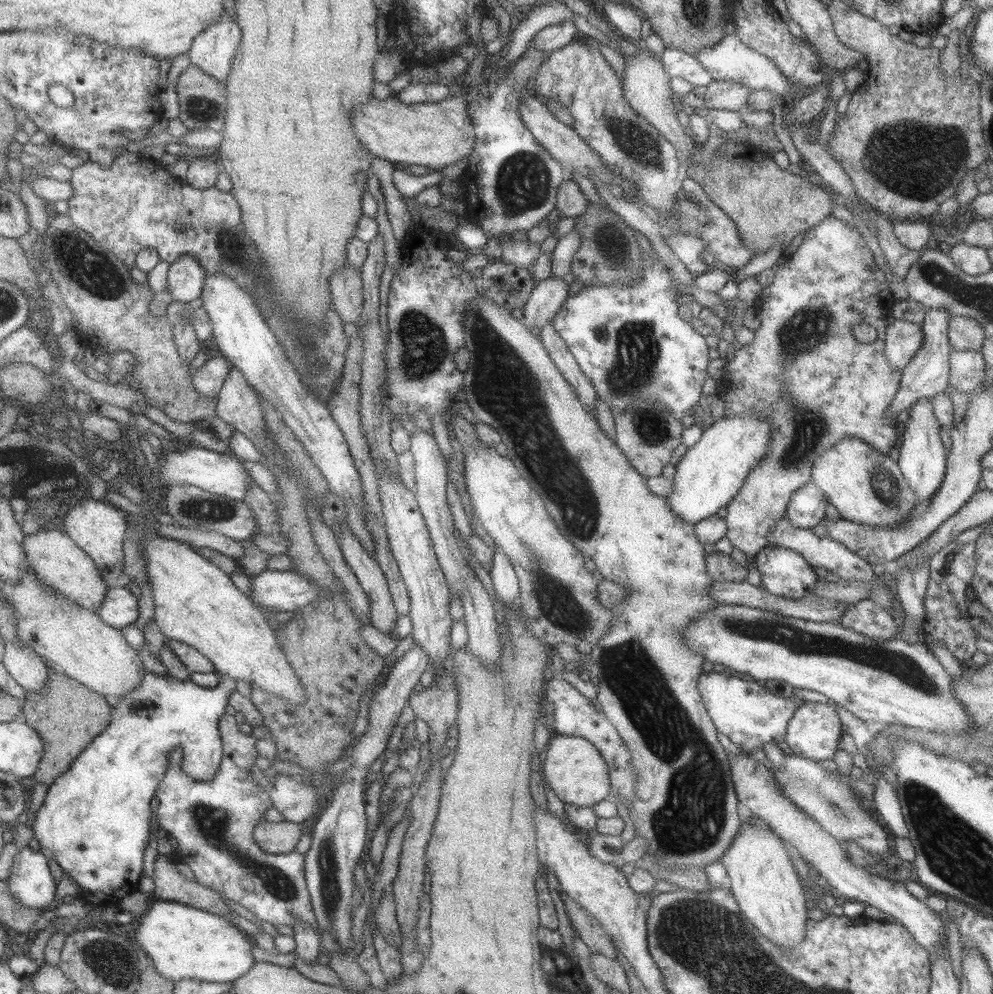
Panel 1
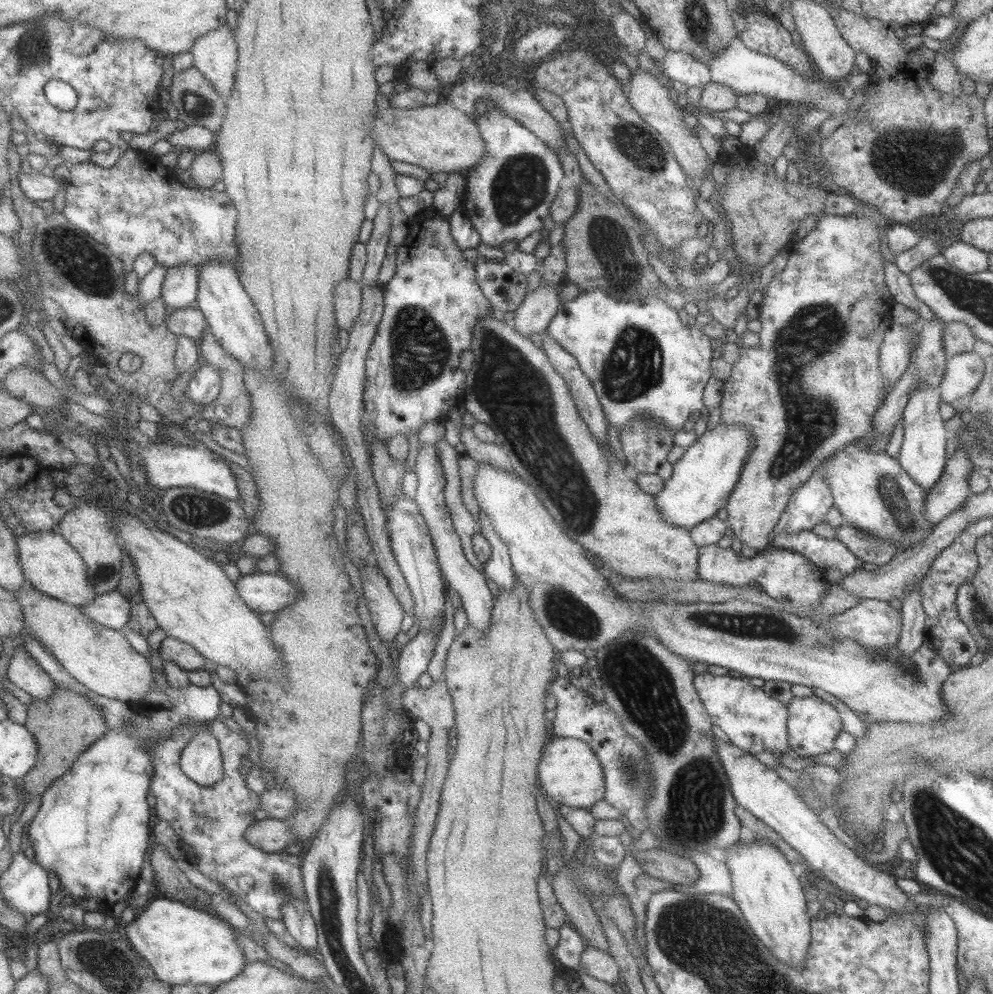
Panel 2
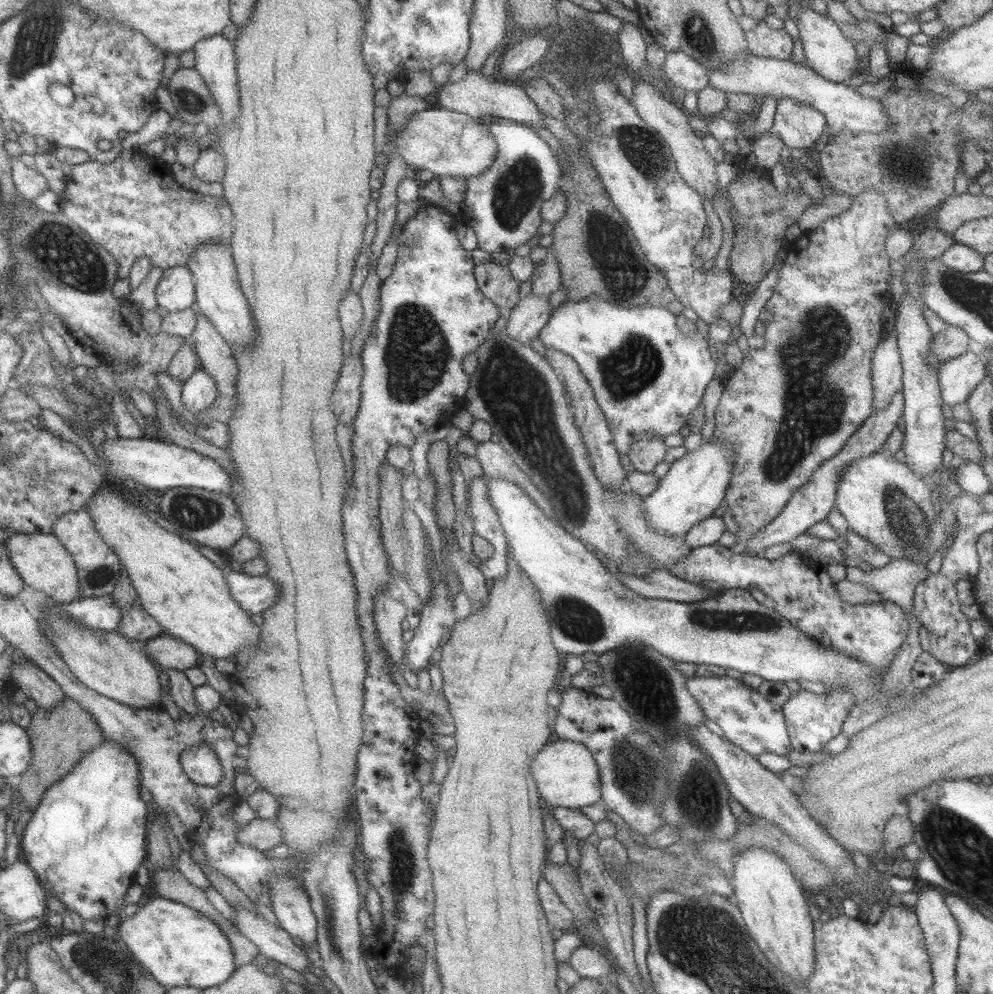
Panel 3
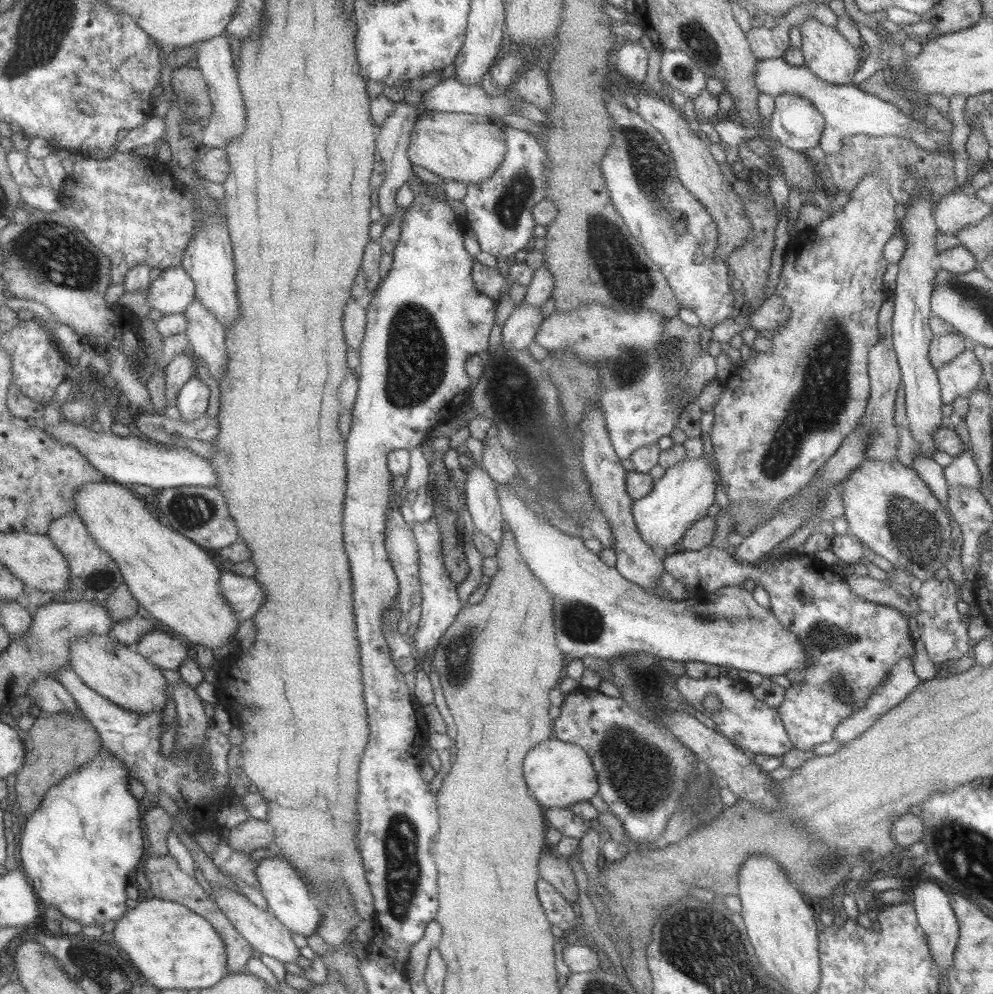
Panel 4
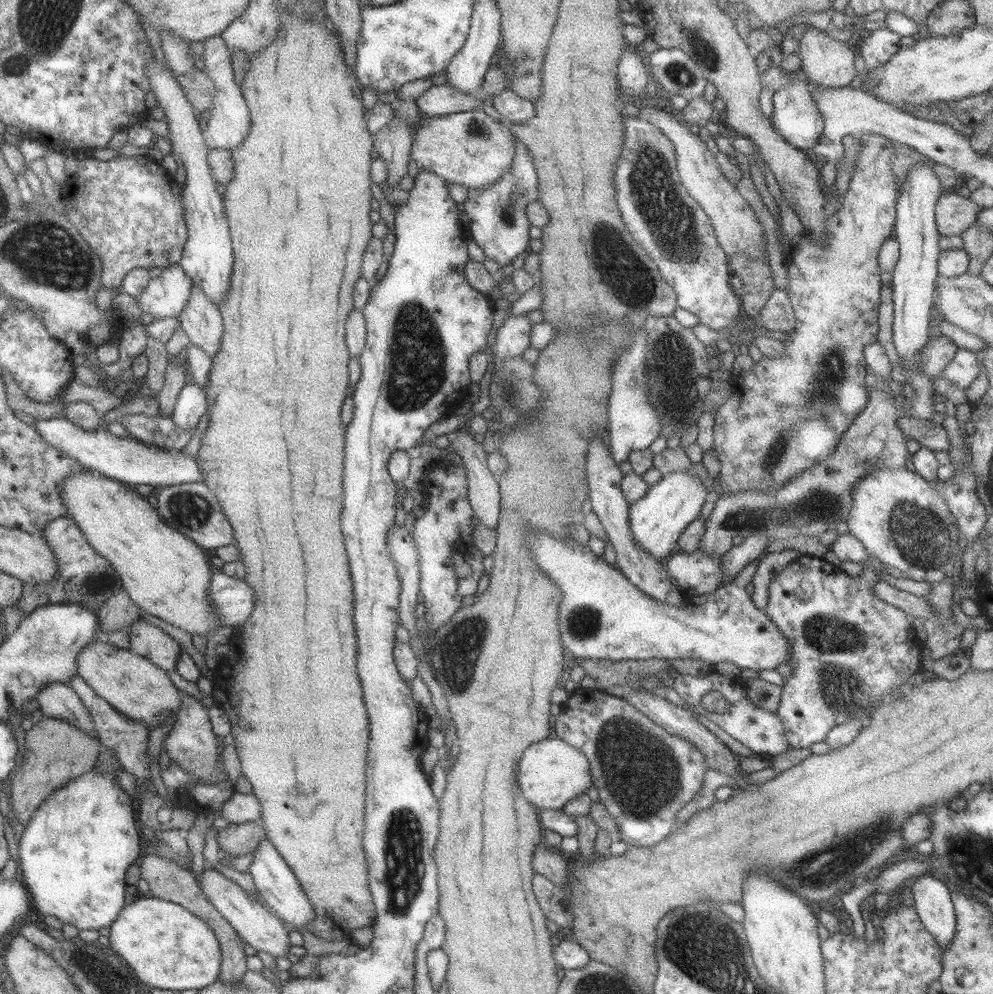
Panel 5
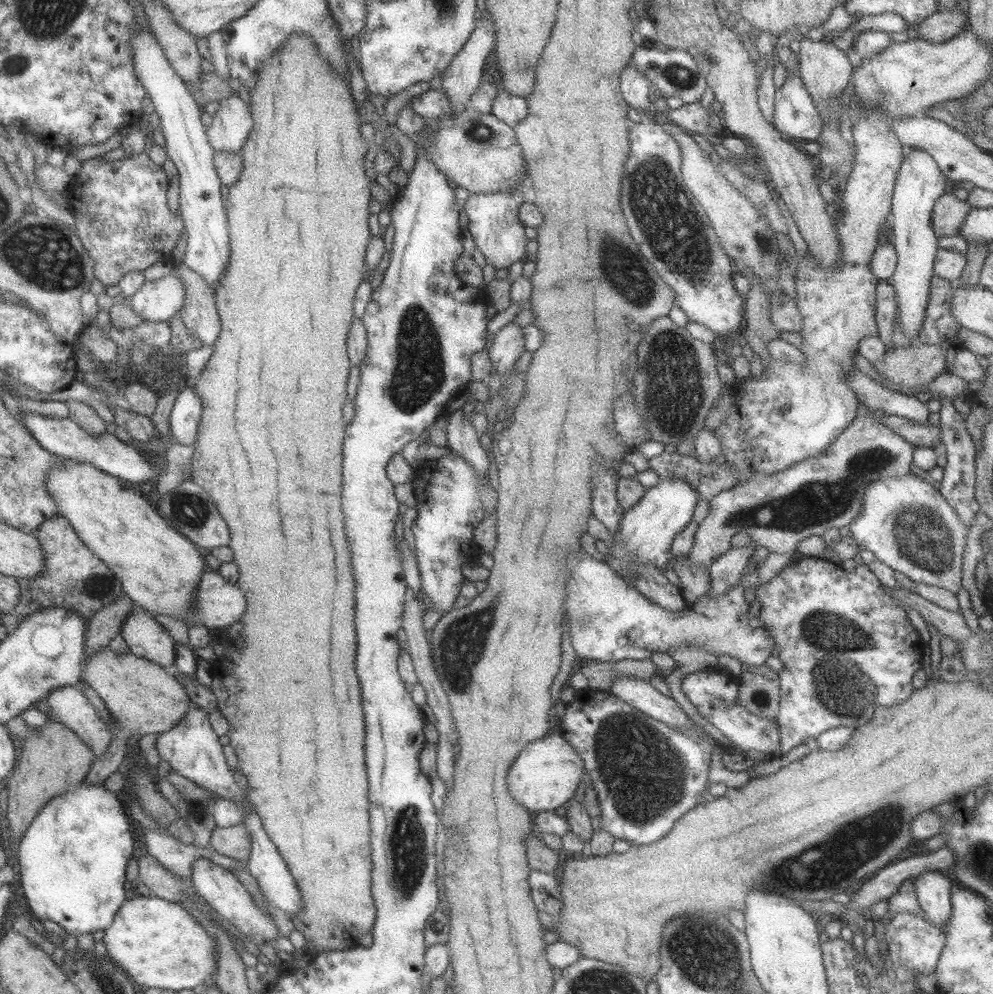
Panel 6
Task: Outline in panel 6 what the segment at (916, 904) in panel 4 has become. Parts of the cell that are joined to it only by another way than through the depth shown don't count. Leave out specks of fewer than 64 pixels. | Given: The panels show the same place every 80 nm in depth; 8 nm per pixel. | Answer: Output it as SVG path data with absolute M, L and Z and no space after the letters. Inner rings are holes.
M930 870L912 878L915 898L924 912L925 920L944 932L944 926L951 914L949 877L941 871Z

